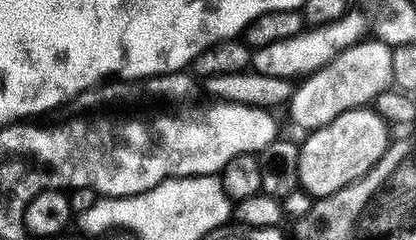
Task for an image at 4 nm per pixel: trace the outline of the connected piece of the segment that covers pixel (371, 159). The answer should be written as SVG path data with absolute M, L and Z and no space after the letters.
M371 108L348 110L327 125L312 131L309 138L299 146L299 166L297 181L300 189L312 194L314 199L326 198L339 192L339 188L349 186L372 168L390 146L390 127Z

